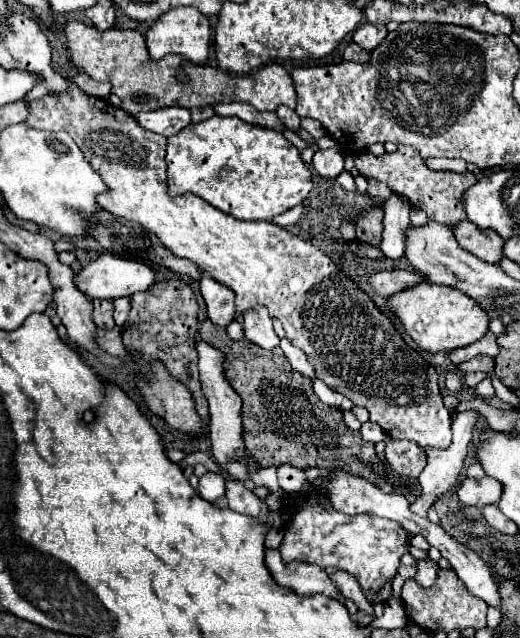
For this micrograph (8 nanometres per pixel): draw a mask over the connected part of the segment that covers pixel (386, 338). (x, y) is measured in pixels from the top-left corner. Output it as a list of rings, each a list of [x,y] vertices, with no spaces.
[[[65,78],[65,80],[67,80],[67,88],[65,88],[63,92],[47,94],[47,96],[43,96],[43,98],[33,100],[33,102],[27,104],[27,106],[29,106],[27,126],[63,128],[65,132],[69,132],[69,136],[77,142],[77,146],[79,146],[81,152],[85,154],[87,162],[93,166],[93,170],[101,176],[101,180],[103,180],[103,182],[107,184],[107,188],[109,188],[107,192],[103,192],[103,194],[97,196],[97,204],[99,204],[103,210],[107,210],[107,212],[111,212],[111,214],[115,214],[115,216],[127,218],[127,220],[131,220],[131,222],[137,222],[137,224],[141,224],[143,228],[151,230],[175,256],[187,258],[187,260],[195,262],[195,264],[201,268],[203,274],[207,274],[207,276],[211,276],[211,278],[215,278],[215,280],[221,280],[221,284],[229,286],[229,288],[237,294],[237,312],[245,312],[247,308],[253,308],[255,304],[265,304],[267,310],[269,310],[269,316],[281,320],[281,324],[283,324],[283,328],[285,328],[285,332],[287,332],[287,338],[307,354],[309,362],[311,362],[311,364],[315,366],[315,370],[317,370],[317,378],[323,380],[329,388],[333,388],[333,390],[341,392],[343,396],[347,396],[349,400],[353,400],[355,406],[367,408],[369,414],[371,414],[369,420],[375,422],[375,424],[379,424],[379,426],[385,430],[387,436],[391,436],[391,438],[415,440],[421,448],[449,448],[449,446],[451,446],[451,414],[449,414],[449,410],[447,410],[445,404],[443,404],[443,396],[441,396],[441,392],[439,392],[435,368],[429,366],[429,364],[425,362],[425,358],[423,358],[417,350],[409,348],[409,346],[403,342],[403,338],[399,336],[399,332],[393,328],[393,324],[377,310],[377,306],[375,306],[343,272],[337,270],[337,266],[331,262],[331,258],[329,258],[327,254],[323,254],[323,252],[321,252],[319,248],[315,248],[311,242],[307,242],[307,240],[303,240],[303,238],[299,238],[299,236],[295,236],[295,234],[289,234],[289,232],[287,232],[285,228],[281,228],[281,226],[275,226],[273,222],[243,222],[243,220],[235,220],[233,216],[227,216],[227,214],[215,210],[211,204],[207,204],[205,200],[201,200],[199,196],[193,196],[193,194],[169,196],[169,194],[167,194],[167,174],[165,174],[165,166],[167,166],[167,164],[165,164],[165,144],[167,144],[167,138],[165,138],[165,136],[159,136],[159,134],[153,134],[153,132],[147,132],[131,114],[123,112],[121,108],[113,108],[107,100],[103,100],[103,98],[99,98],[99,96],[91,96],[91,94],[83,92],[71,78]]]

